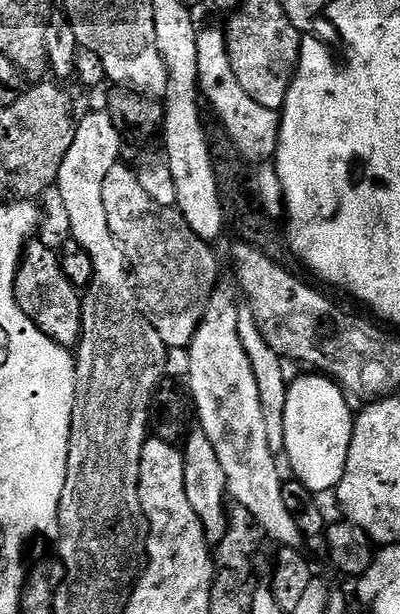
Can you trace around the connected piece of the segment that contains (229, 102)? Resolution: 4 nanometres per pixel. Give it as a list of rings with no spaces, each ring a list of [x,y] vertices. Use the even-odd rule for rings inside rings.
[[[206,32],[198,35],[198,77],[200,79],[201,93],[210,100],[214,114],[222,121],[226,129],[225,137],[230,145],[238,149],[239,155],[247,163],[265,163],[273,159],[278,153],[278,131],[280,129],[279,111],[264,108],[264,104],[256,104],[244,88],[234,78],[230,70],[225,49],[213,46],[214,38]]]

